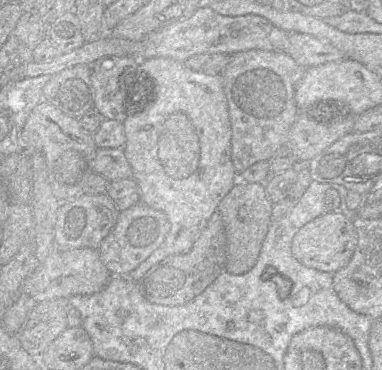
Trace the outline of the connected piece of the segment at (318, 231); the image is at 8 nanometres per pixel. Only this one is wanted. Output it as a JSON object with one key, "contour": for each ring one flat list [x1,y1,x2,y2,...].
{"contour":[[340,211,327,212,304,225,292,240,292,254,304,266,335,273,351,260,358,244,352,220]]}

